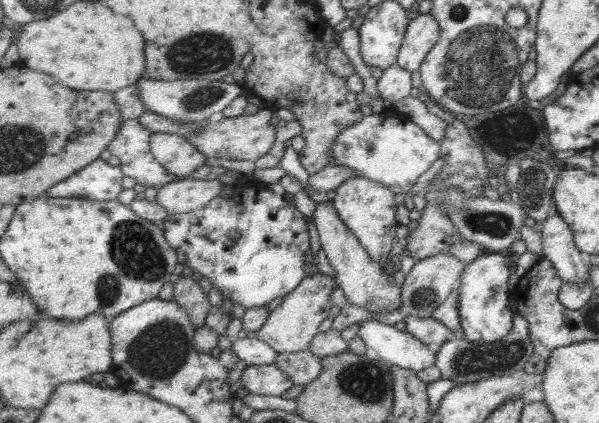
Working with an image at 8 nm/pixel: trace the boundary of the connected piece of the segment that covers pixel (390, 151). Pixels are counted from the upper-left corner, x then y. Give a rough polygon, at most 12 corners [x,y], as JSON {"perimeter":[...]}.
{"perimeter":[[387,106],[345,127],[329,166],[406,193],[440,142]]}

